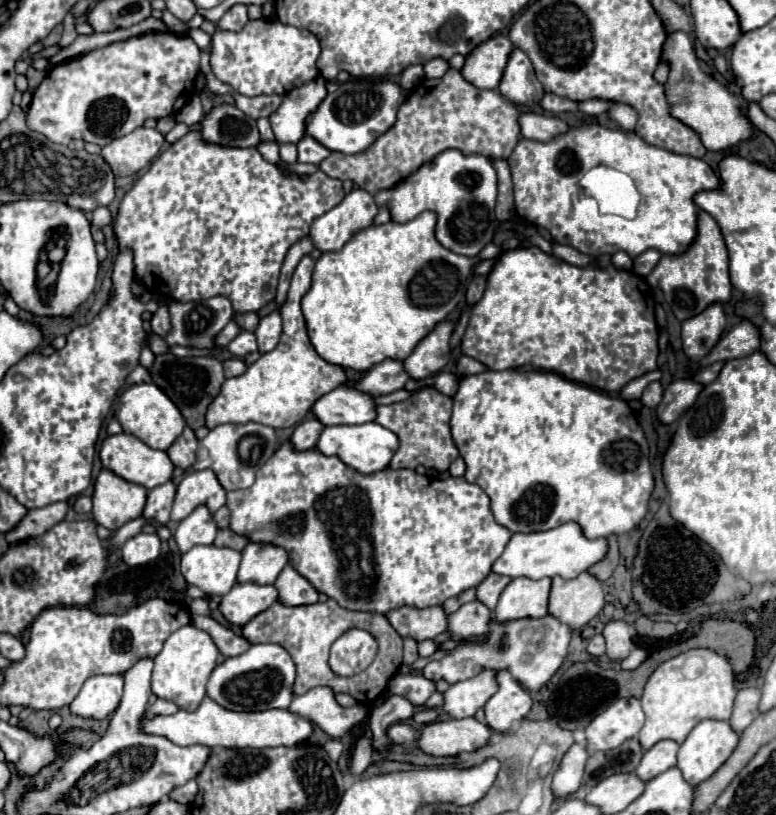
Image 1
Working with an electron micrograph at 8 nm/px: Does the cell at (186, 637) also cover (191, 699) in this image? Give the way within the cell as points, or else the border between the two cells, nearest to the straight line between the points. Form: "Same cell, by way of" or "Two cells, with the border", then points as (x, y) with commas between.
Same cell, by way of (183, 668)

